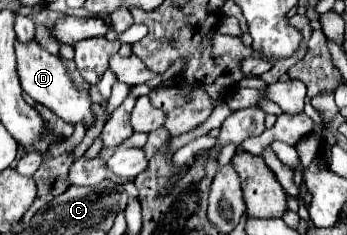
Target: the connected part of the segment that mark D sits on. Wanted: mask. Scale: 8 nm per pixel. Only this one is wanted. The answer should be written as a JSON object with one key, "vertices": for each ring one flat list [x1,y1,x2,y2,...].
{"vertices":[[16,39,16,57,18,57,18,75,20,75,20,85,22,89,38,103,46,105,48,109,52,109,58,117,62,117,68,123,78,123,84,121,86,127,92,125,94,115,90,111,90,99,88,93,78,93,66,73,66,67,62,65,60,57,50,55,42,45,38,45,38,41,30,41,30,45,22,45]]}

